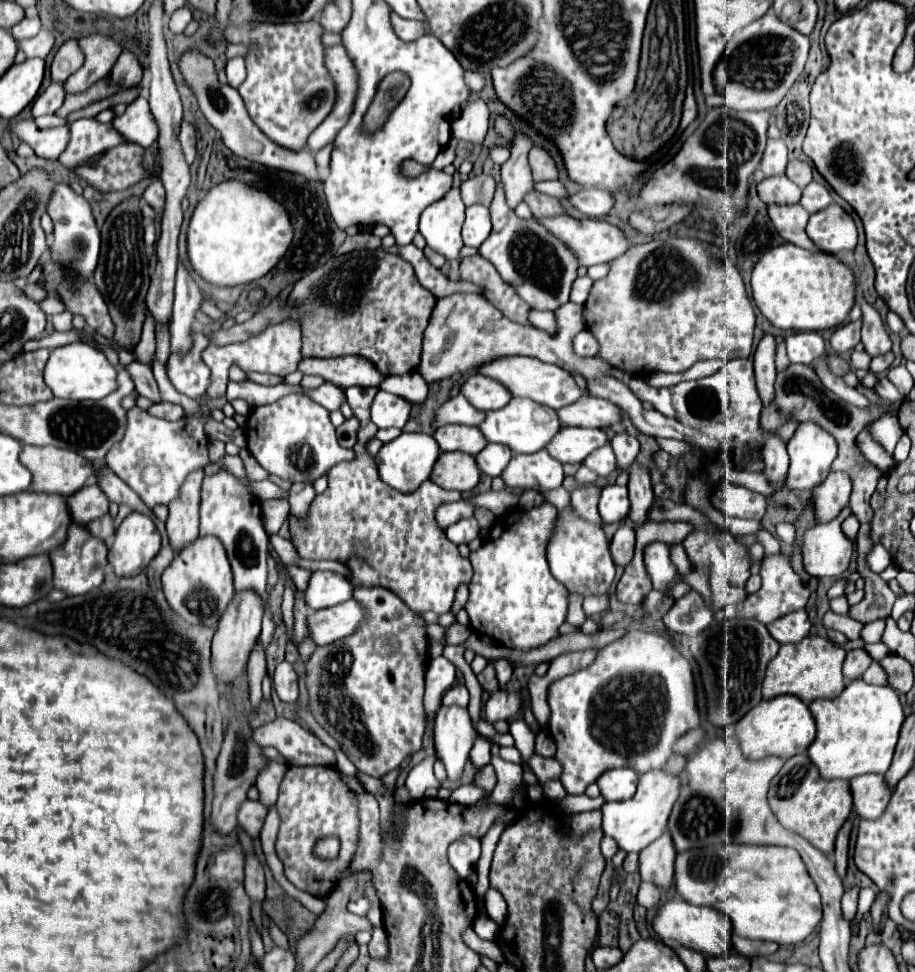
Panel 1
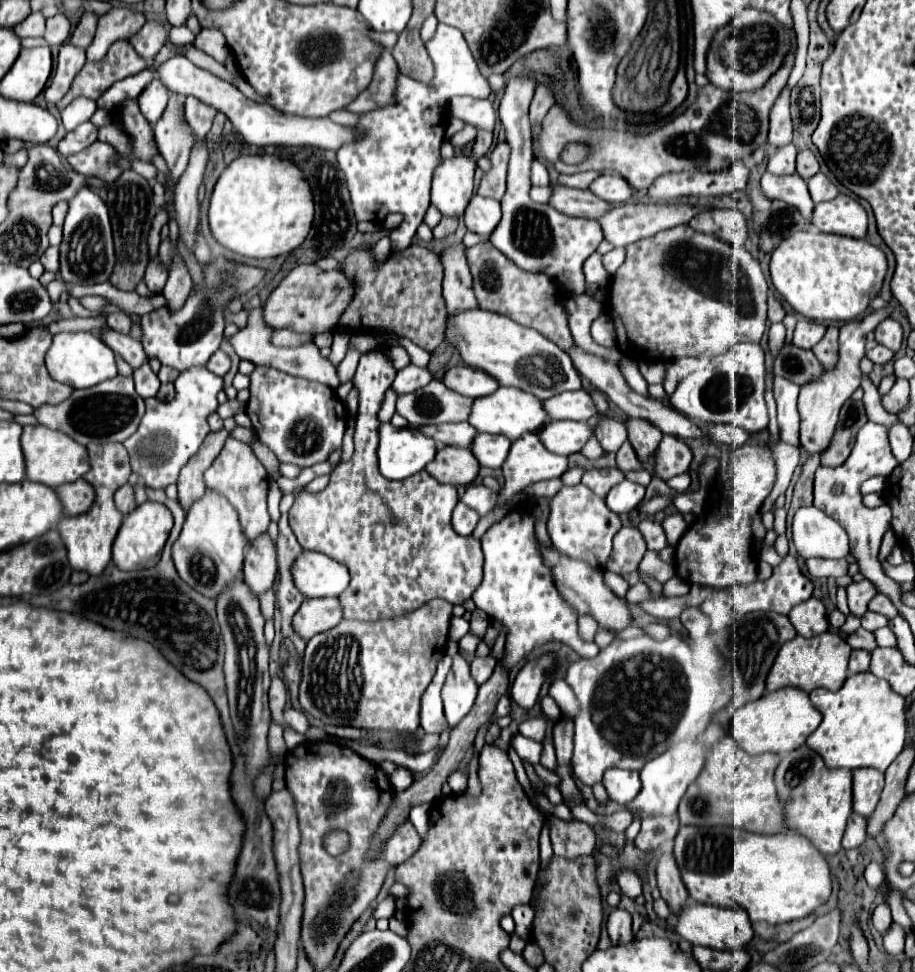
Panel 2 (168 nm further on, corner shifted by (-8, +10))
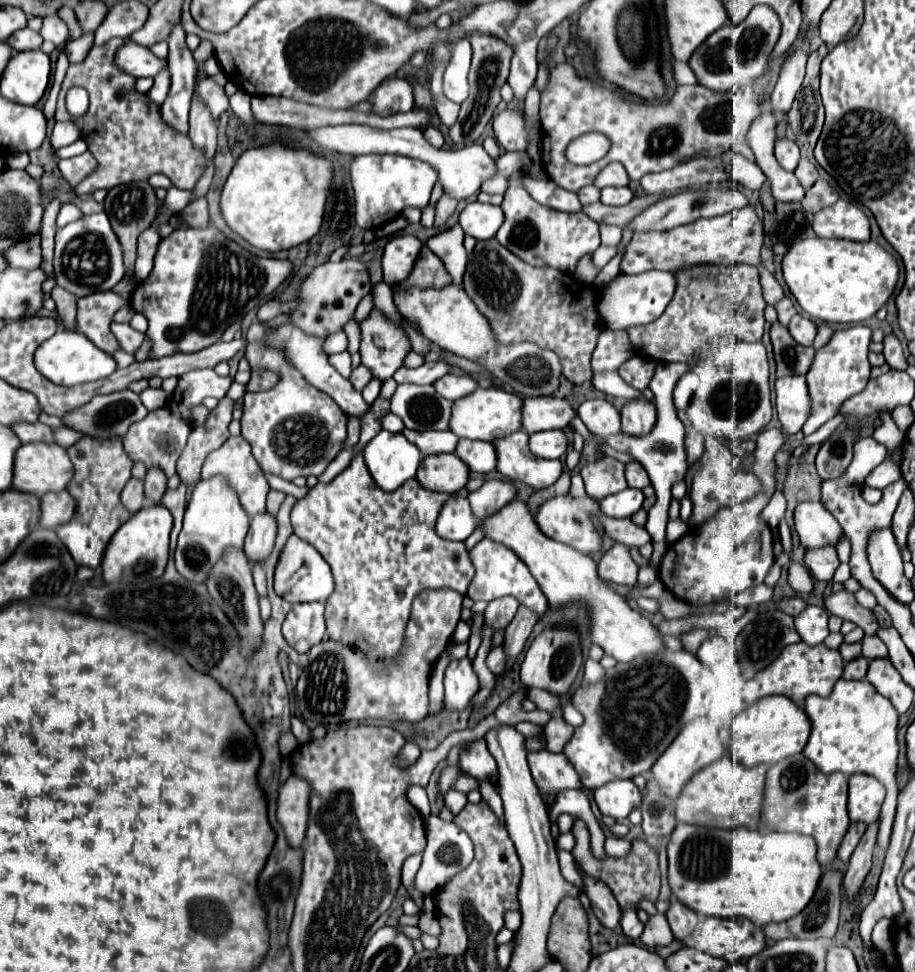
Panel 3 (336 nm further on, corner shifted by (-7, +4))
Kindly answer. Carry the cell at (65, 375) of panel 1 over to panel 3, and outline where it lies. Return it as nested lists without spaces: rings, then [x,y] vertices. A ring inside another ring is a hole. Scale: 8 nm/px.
[[[57,330],[49,340],[45,340],[35,352],[35,366],[47,380],[61,386],[93,382],[113,374],[117,368],[113,356],[107,356],[103,350],[95,348],[95,344],[91,344],[91,340],[87,340],[81,332],[71,330]]]

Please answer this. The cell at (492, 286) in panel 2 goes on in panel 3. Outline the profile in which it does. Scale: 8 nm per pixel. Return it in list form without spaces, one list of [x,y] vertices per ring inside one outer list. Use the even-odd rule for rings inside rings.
[[[495,238],[479,240],[463,276],[463,288],[479,312],[489,320],[503,344],[533,342],[559,356],[563,376],[573,384],[591,380],[591,354],[603,330],[603,316],[595,312],[599,288],[583,286],[573,274],[555,268],[535,268],[515,258]],[[561,290],[561,300],[559,300]]]

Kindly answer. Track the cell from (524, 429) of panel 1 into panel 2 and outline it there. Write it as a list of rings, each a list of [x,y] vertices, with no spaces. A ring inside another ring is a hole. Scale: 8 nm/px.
[[[500,386],[494,394],[484,396],[484,398],[476,398],[474,406],[472,406],[472,414],[468,418],[468,422],[478,430],[478,432],[488,432],[488,434],[504,434],[510,440],[518,440],[522,434],[526,432],[540,432],[548,422],[548,414],[542,406],[542,400],[538,400],[536,396],[518,390],[518,388],[506,388]]]

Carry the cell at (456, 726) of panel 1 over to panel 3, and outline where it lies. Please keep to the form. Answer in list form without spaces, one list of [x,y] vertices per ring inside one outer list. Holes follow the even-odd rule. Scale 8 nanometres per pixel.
[[[469,658],[453,660],[445,670],[445,704],[447,710],[463,710],[477,694],[479,682]]]

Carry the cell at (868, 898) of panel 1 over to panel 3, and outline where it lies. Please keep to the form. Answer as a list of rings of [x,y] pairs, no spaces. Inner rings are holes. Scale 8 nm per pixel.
[[[839,680],[833,692],[827,698],[821,696],[807,696],[805,712],[811,720],[811,736],[803,750],[803,754],[825,774],[841,772],[845,776],[851,774],[869,774],[881,780],[887,788],[887,806],[883,806],[879,816],[879,846],[887,848],[891,826],[895,818],[897,806],[897,720],[899,714],[895,712],[893,704],[883,698],[867,680]]]

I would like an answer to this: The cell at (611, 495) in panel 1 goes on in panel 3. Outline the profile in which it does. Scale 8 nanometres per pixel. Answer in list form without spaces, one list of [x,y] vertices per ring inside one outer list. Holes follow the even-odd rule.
[[[625,488],[617,494],[611,494],[611,496],[605,496],[599,506],[601,506],[601,512],[611,516],[611,518],[629,518],[633,516],[641,504],[643,504],[643,492],[641,490],[635,490],[635,488]]]

